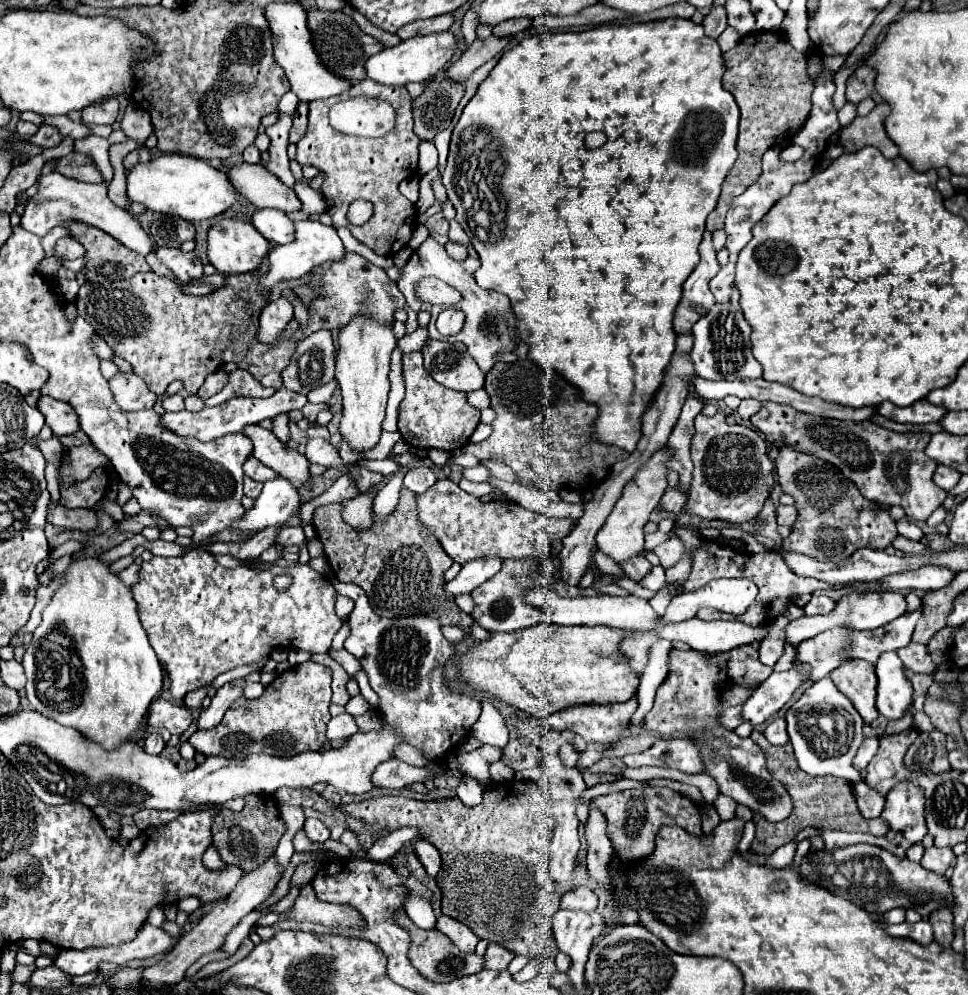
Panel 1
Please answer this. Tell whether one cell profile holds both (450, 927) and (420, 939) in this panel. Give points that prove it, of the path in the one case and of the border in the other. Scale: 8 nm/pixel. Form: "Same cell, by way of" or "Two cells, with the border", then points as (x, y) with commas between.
Two cells, with the border (436, 928), (439, 931), (441, 931), (443, 935), (446, 935), (449, 939), (451, 939), (451, 941), (461, 951), (469, 953), (475, 952)

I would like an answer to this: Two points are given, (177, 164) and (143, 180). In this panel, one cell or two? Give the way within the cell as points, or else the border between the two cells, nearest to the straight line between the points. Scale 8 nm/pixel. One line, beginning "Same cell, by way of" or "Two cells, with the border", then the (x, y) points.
Same cell, by way of (161, 173)

